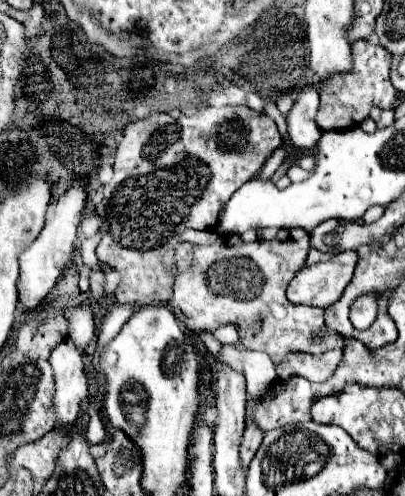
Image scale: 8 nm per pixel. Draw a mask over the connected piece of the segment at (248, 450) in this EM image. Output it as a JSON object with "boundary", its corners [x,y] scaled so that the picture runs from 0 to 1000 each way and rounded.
{"boundary":[[[612,804],[612,837],[607,837],[607,869],[598,881],[598,897],[593,897],[593,929],[598,929],[598,946],[612,946],[627,913],[637,909],[652,873],[642,865],[632,865],[632,857],[617,849],[617,833],[622,833],[622,804]]]}

